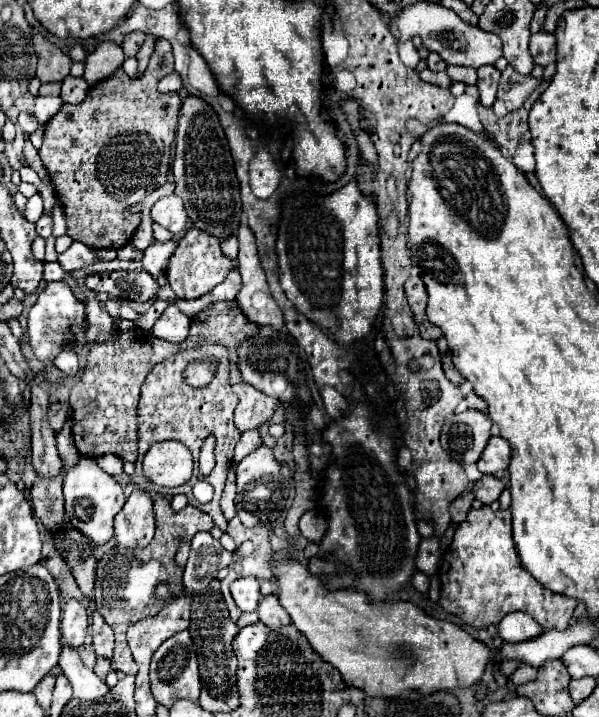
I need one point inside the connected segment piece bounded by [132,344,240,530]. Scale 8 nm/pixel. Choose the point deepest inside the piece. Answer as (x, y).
(169, 410)

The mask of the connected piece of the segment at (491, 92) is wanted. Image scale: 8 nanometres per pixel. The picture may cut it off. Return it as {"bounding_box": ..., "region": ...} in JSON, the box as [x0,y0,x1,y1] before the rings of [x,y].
{"bounding_box":[478,66,500,106],"region":[[[480,66],[478,68],[478,90],[480,90],[480,102],[482,106],[492,106],[496,102],[496,90],[498,90],[500,72],[494,66]]]}

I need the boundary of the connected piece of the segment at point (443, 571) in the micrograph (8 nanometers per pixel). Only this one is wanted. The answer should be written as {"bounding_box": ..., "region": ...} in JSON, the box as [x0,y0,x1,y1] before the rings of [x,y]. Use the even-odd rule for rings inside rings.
{"bounding_box":[440,506,576,630],"region":[[[482,506],[480,510],[472,508],[456,528],[454,540],[440,564],[440,582],[442,608],[478,630],[498,624],[506,614],[516,610],[528,612],[544,630],[566,630],[576,608],[572,598],[550,592],[522,568],[512,542],[510,512],[492,512],[490,506]]]}

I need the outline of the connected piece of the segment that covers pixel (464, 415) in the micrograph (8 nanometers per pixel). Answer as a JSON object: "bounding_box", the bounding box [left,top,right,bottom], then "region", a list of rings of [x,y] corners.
{"bounding_box":[440,410,492,466],"region":[[[464,410],[460,414],[452,414],[440,434],[442,448],[450,454],[452,460],[462,466],[478,462],[490,440],[492,420],[478,410]]]}

